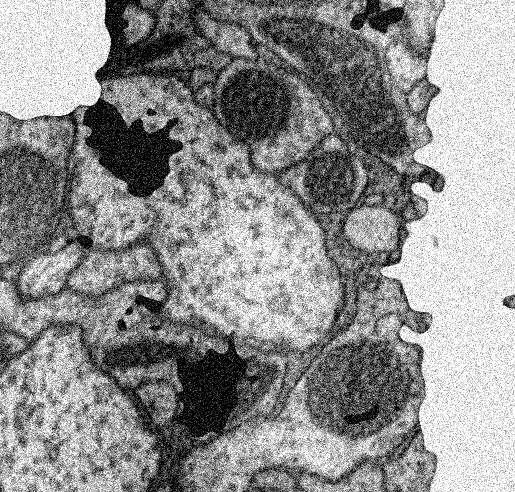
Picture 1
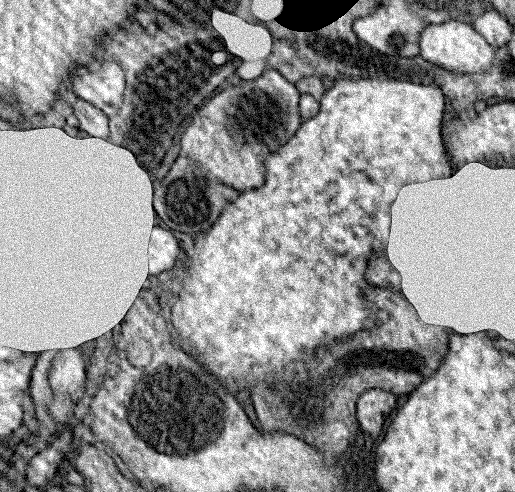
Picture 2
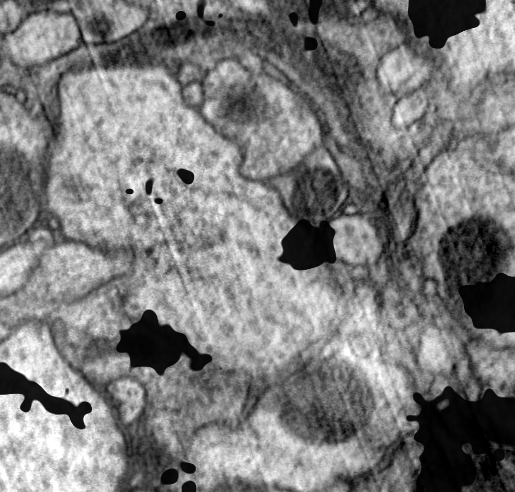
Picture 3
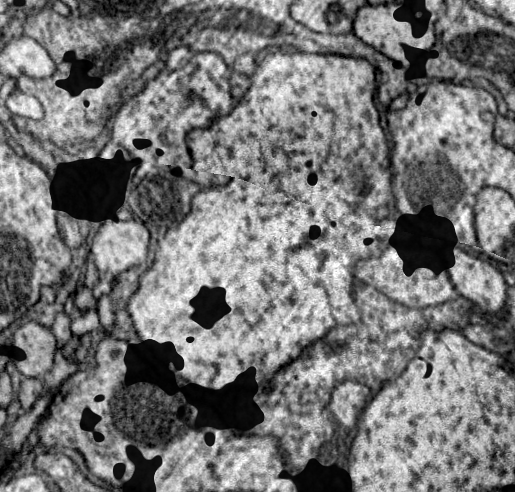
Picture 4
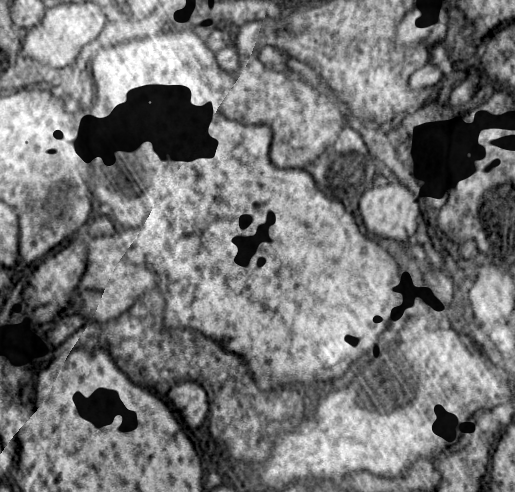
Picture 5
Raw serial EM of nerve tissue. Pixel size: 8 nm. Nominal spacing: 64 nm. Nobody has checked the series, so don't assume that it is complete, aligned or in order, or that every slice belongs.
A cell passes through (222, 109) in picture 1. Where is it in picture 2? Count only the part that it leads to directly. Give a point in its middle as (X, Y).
(262, 114)

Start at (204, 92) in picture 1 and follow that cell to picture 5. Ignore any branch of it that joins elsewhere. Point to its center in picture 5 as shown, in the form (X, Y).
(228, 59)

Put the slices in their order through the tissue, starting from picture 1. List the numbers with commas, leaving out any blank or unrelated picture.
1, 2, 3, 4, 5

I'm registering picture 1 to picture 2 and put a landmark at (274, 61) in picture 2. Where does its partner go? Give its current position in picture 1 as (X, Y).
(236, 47)

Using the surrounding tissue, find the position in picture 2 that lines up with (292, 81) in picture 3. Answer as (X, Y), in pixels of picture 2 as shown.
(209, 92)

